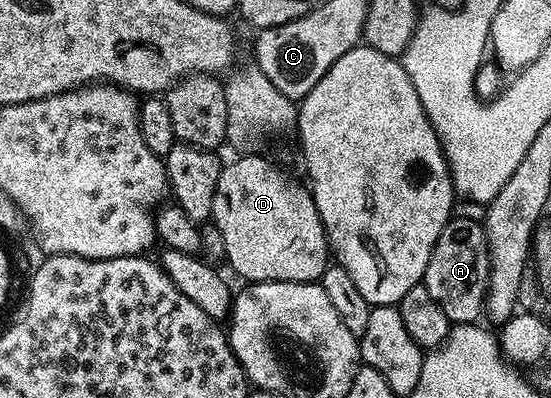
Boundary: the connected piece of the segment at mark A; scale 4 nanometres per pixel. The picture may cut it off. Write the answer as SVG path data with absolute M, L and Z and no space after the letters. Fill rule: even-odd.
M455 216L448 219L442 236L430 252L430 264L426 264L423 285L434 296L438 308L446 312L449 323L479 323L485 313L488 295L488 279L491 276L491 253L488 250L487 232L481 223L462 220Z

